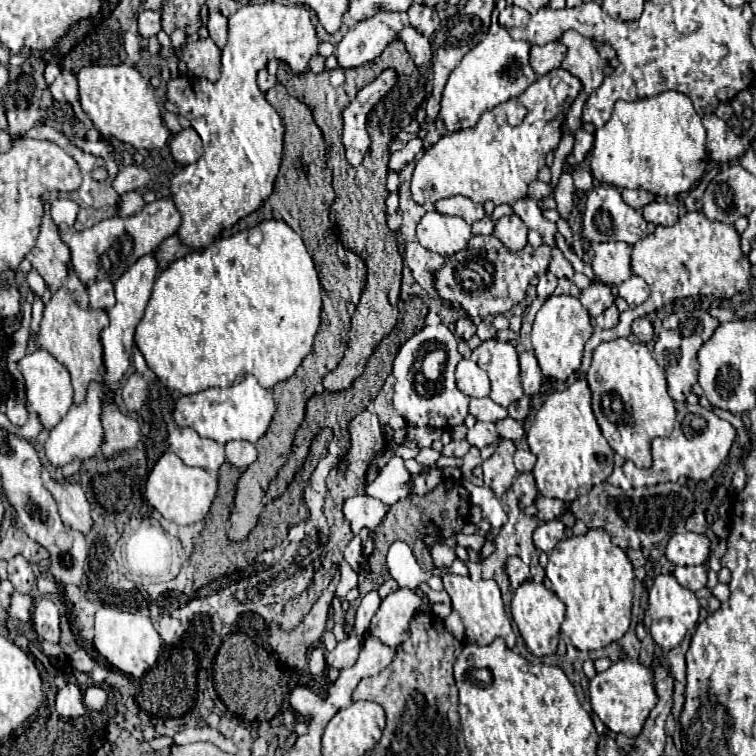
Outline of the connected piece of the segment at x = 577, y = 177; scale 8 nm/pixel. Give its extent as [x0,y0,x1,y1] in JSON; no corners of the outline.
[572,167,592,191]

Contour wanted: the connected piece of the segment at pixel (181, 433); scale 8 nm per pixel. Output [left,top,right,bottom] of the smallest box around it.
[168,427,226,471]

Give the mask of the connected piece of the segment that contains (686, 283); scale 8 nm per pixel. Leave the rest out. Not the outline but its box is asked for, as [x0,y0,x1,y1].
[601,213,750,341]

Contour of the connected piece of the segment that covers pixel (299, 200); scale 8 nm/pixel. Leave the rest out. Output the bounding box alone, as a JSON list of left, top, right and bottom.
[228,83,366,541]

